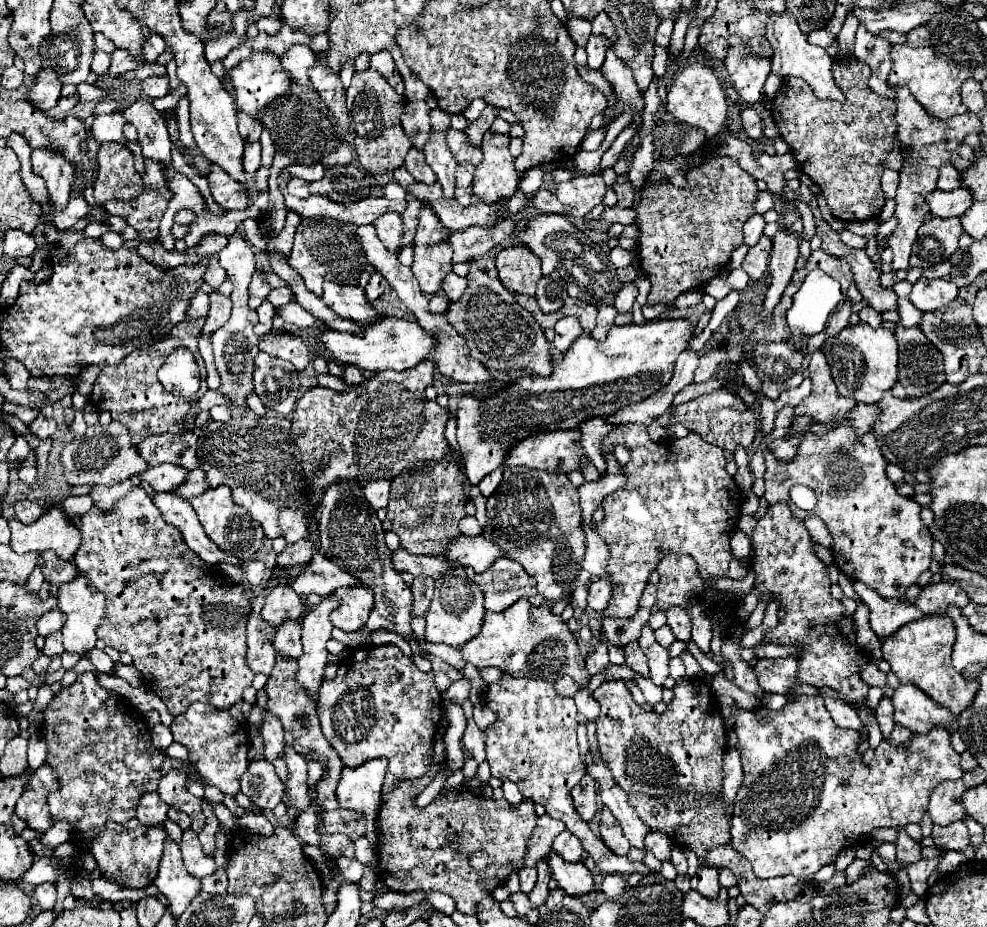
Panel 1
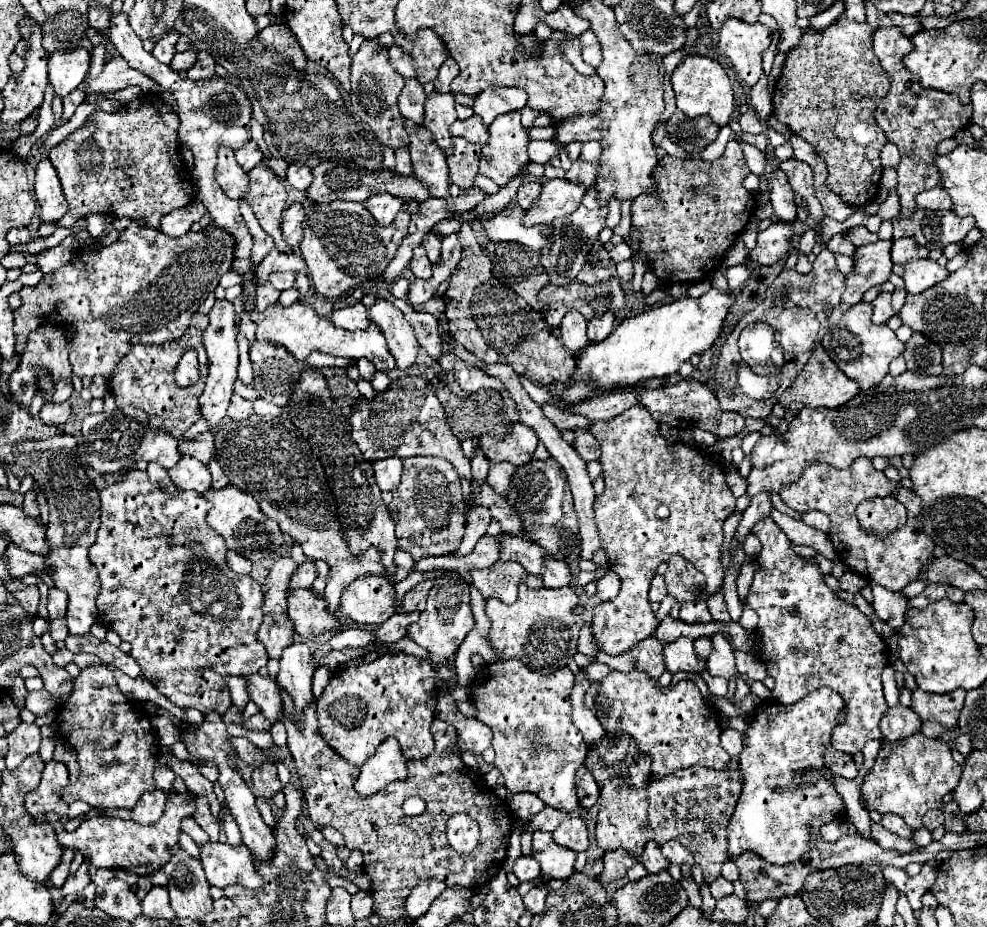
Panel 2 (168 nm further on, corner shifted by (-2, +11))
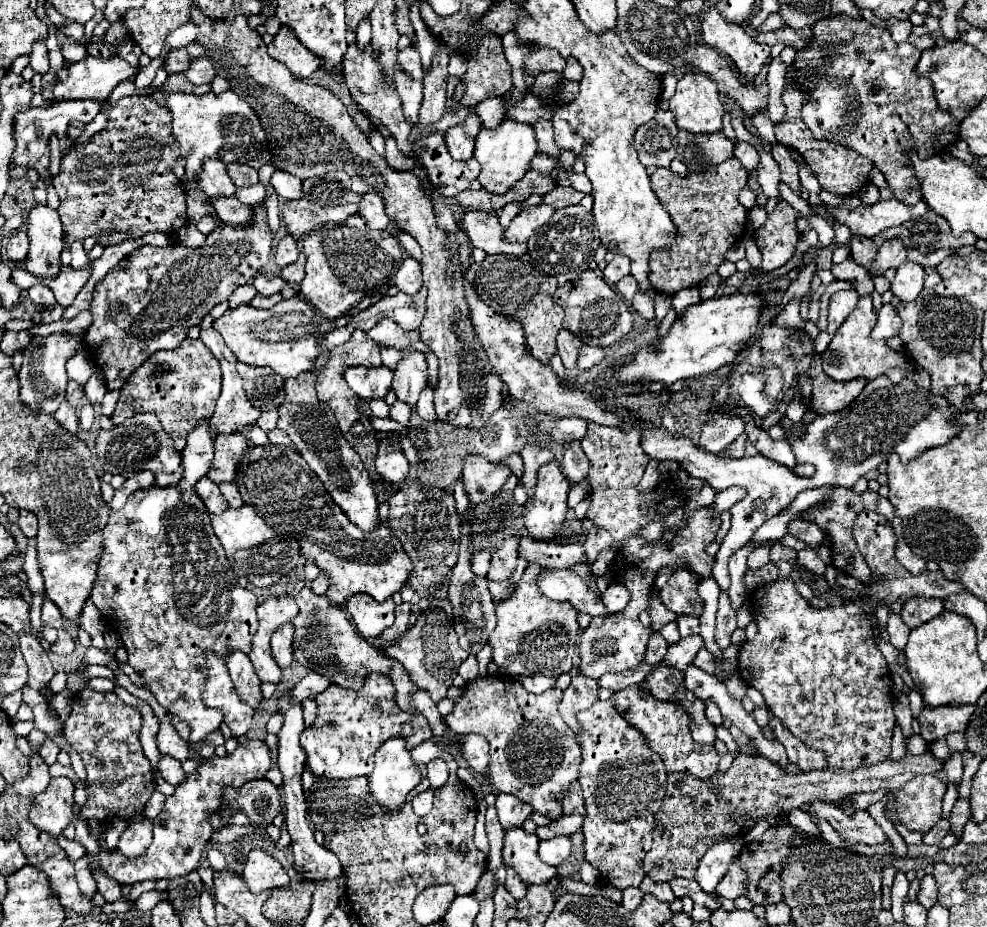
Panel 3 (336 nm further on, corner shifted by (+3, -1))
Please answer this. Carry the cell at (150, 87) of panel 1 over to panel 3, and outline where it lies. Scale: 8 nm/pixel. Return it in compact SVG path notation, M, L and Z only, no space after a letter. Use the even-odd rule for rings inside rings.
M68 100L68 102L54 102L48 108L28 108L26 112L22 112L22 116L18 116L18 120L14 124L16 150L14 150L12 162L16 166L26 166L26 168L32 170L34 164L42 158L42 154L48 146L48 136L50 134L56 134L58 138L62 138L72 120L90 122L100 112L100 108L102 108L100 100Z

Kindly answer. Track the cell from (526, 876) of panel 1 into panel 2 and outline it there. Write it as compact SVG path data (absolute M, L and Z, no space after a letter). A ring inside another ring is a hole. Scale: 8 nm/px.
M519 856L515 860L515 864L513 864L513 872L515 872L515 876L521 882L533 882L539 876L541 868L539 868L539 862L535 858L531 858L531 856Z

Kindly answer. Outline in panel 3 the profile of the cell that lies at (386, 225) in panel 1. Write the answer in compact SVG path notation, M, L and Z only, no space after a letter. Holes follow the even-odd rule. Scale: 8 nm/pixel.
M364 194L358 214L366 220L370 230L386 230L394 220L384 210L384 200L378 194Z

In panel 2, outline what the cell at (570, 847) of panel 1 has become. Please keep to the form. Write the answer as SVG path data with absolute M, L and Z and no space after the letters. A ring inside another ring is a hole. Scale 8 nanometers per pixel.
M567 818L563 820L563 824L557 826L557 830L553 832L553 840L563 846L569 848L573 852L583 852L589 846L587 840L587 828L583 818Z

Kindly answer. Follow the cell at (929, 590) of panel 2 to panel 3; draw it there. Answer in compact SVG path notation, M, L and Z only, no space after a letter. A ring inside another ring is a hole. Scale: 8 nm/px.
M912 598L902 606L902 618L910 628L916 628L938 614L944 612L944 602L940 598Z

